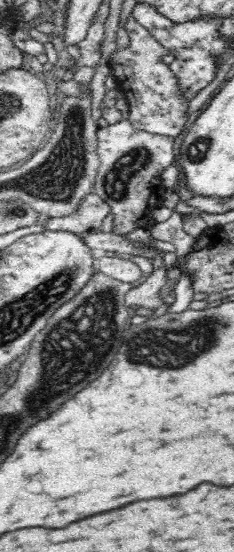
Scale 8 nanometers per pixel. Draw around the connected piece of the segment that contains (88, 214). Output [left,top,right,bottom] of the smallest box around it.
[46,191,111,234]

